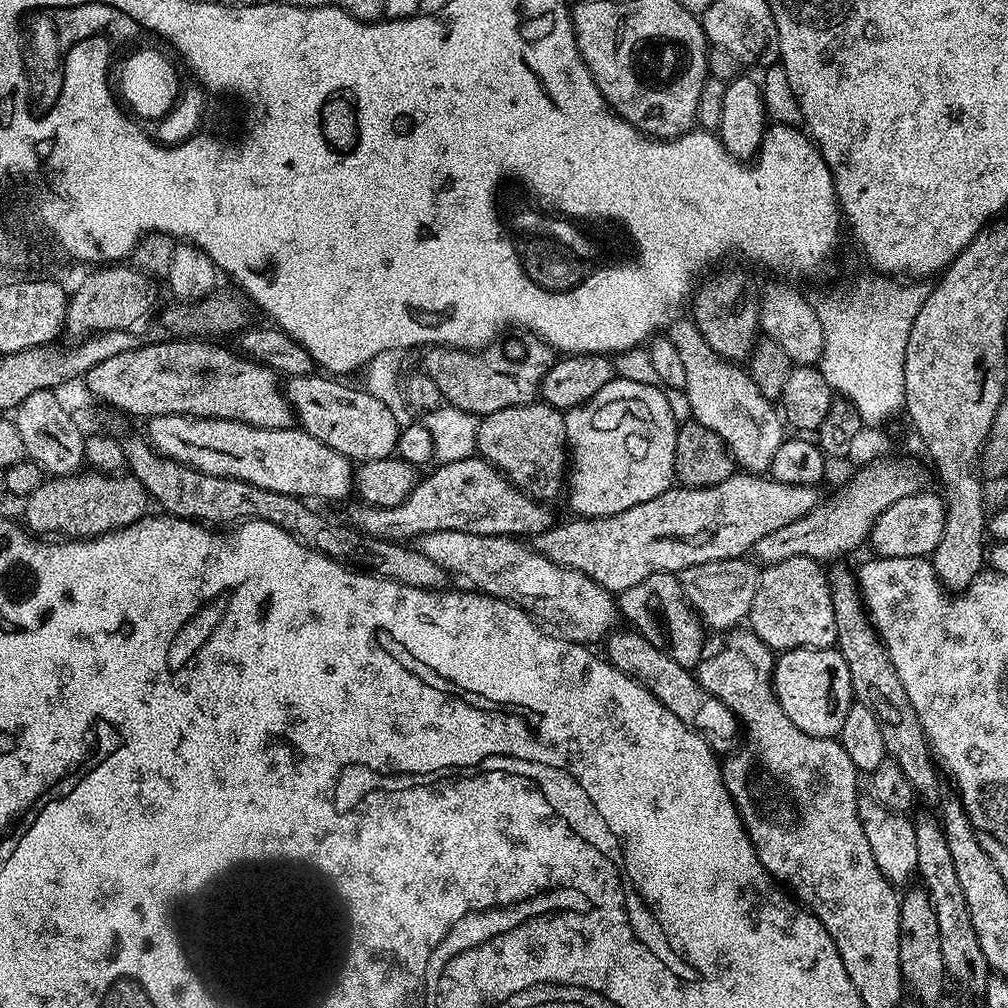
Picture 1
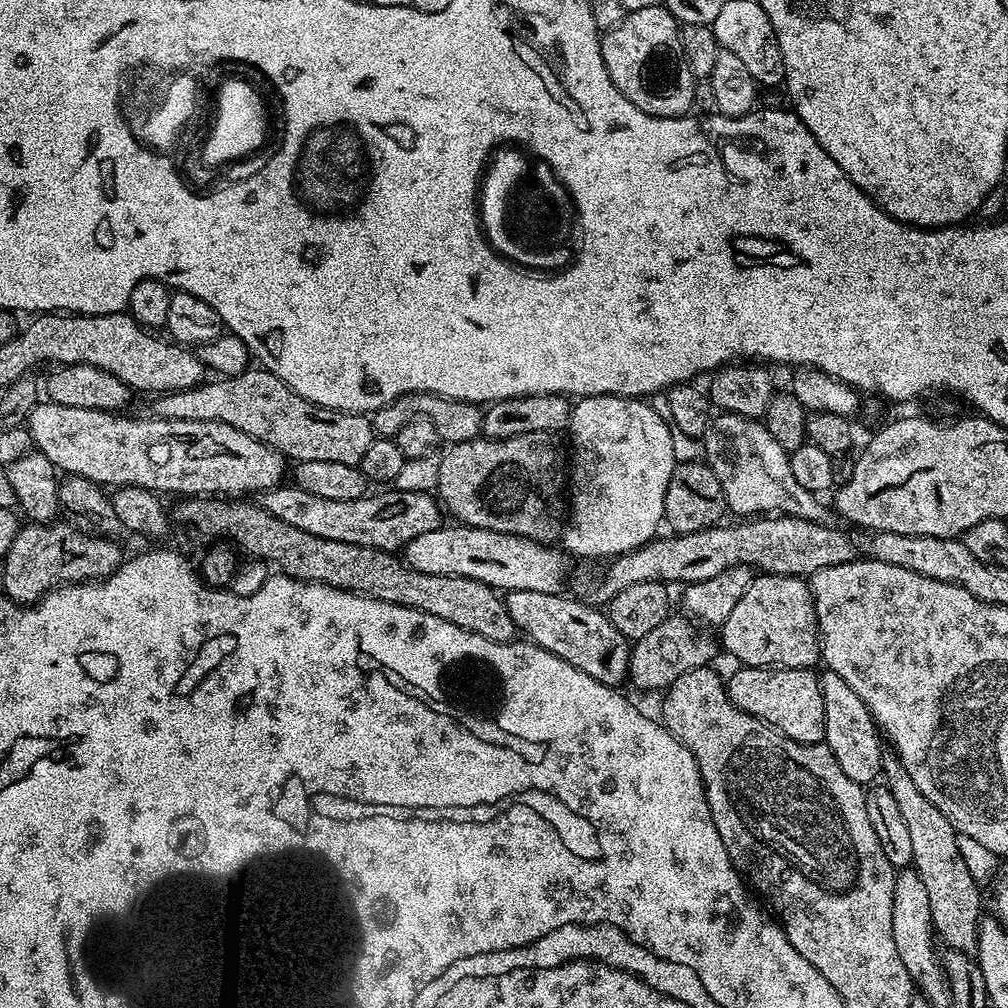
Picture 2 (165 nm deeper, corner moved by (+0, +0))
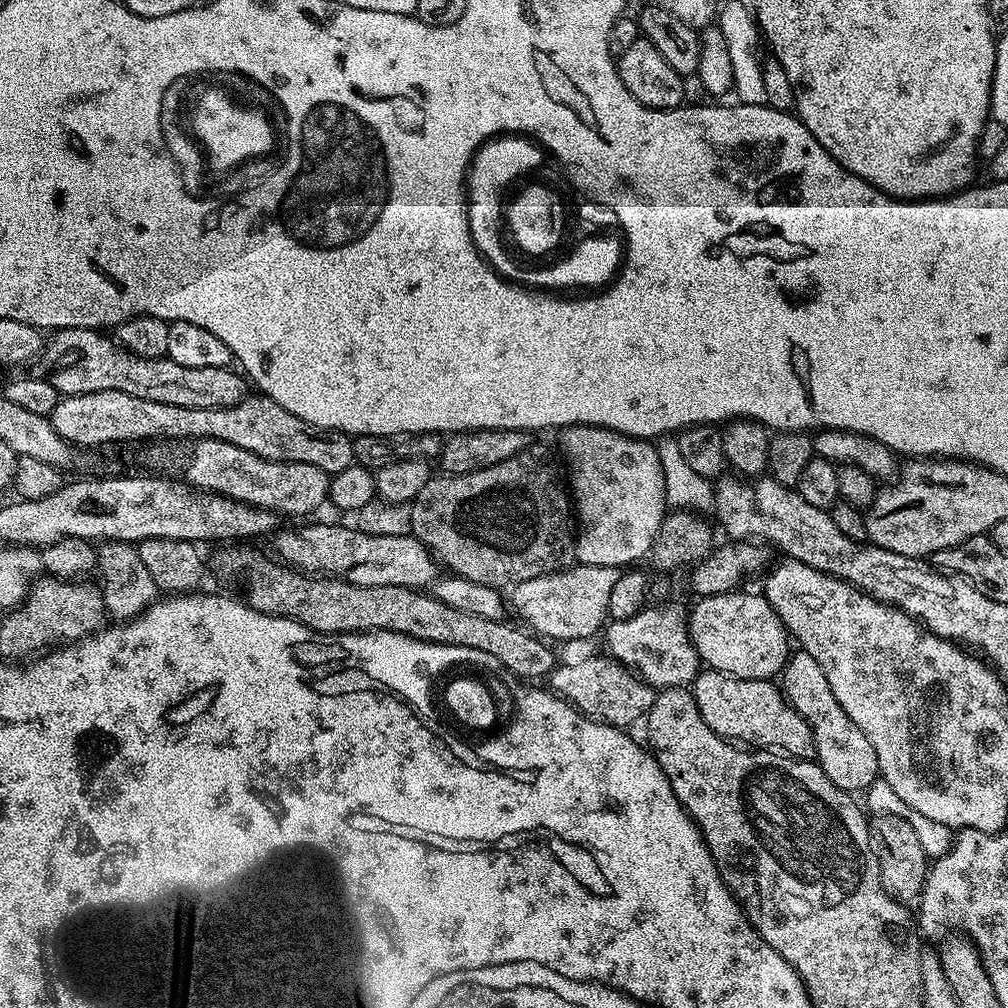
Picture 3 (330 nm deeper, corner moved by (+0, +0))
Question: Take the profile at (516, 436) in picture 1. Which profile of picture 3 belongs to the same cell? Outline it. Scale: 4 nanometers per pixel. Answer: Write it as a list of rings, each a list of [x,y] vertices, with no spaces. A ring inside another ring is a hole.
[[[529,446],[514,454],[514,458],[498,462],[498,466],[486,466],[486,470],[457,476],[433,475],[411,501],[411,535],[422,541],[437,565],[444,567],[445,564],[451,575],[501,590],[530,578],[573,567],[577,563],[574,505],[561,469],[560,472],[556,469],[557,457],[553,456],[544,448]]]

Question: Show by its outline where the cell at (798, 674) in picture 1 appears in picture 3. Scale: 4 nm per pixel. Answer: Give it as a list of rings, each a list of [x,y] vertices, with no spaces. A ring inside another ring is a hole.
[[[708,668],[698,672],[690,691],[706,726],[723,740],[755,746],[760,750],[779,750],[800,760],[815,757],[814,734],[806,718],[792,708],[783,691],[772,680],[743,680]]]

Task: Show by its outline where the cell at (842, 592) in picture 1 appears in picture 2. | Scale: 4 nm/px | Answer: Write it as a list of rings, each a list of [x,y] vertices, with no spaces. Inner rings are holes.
[[[885,751],[880,770],[883,783],[890,794],[894,794],[894,802],[898,802],[898,810],[908,827],[910,843],[914,849],[911,867],[915,868],[918,878],[922,878],[922,883],[926,886],[935,935],[939,939],[941,936],[953,952],[975,953],[982,919],[981,885],[972,877],[970,870],[966,870],[966,862],[962,862],[956,828],[948,821],[946,814],[942,814],[942,810],[938,810],[938,806],[934,806],[934,802],[930,802],[930,798],[926,798],[926,794],[922,794],[918,786],[914,786],[914,778],[906,774],[895,751]]]

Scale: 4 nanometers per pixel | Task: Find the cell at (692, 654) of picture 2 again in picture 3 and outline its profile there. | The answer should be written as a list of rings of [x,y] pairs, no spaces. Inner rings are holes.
[[[604,654],[588,656],[585,660],[574,661],[573,664],[557,663],[550,677],[550,688],[582,714],[599,720],[601,724],[612,724],[615,728],[622,729],[627,729],[628,724],[635,720],[643,721],[657,694],[657,689],[645,684],[636,672]]]

